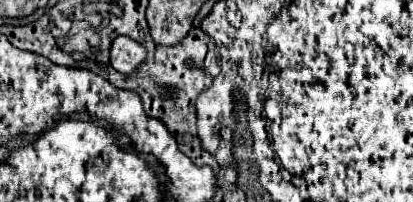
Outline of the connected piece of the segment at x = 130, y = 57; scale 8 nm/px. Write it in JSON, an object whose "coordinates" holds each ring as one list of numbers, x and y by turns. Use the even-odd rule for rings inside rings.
{"coordinates":[[117,36,111,44,111,66,121,74,131,74,143,62,145,50,127,36]]}

